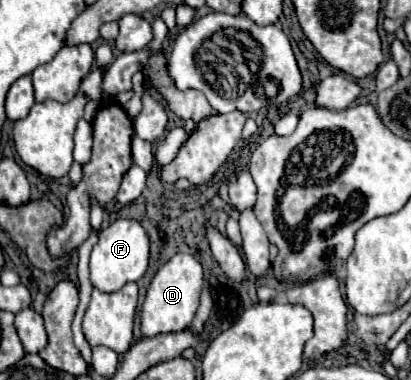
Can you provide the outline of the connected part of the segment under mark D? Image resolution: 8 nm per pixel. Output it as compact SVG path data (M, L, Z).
M174 254L150 280L150 286L146 290L146 298L142 304L140 314L140 330L144 338L152 338L156 334L164 332L182 332L192 322L204 284L204 274L200 262L192 254Z

